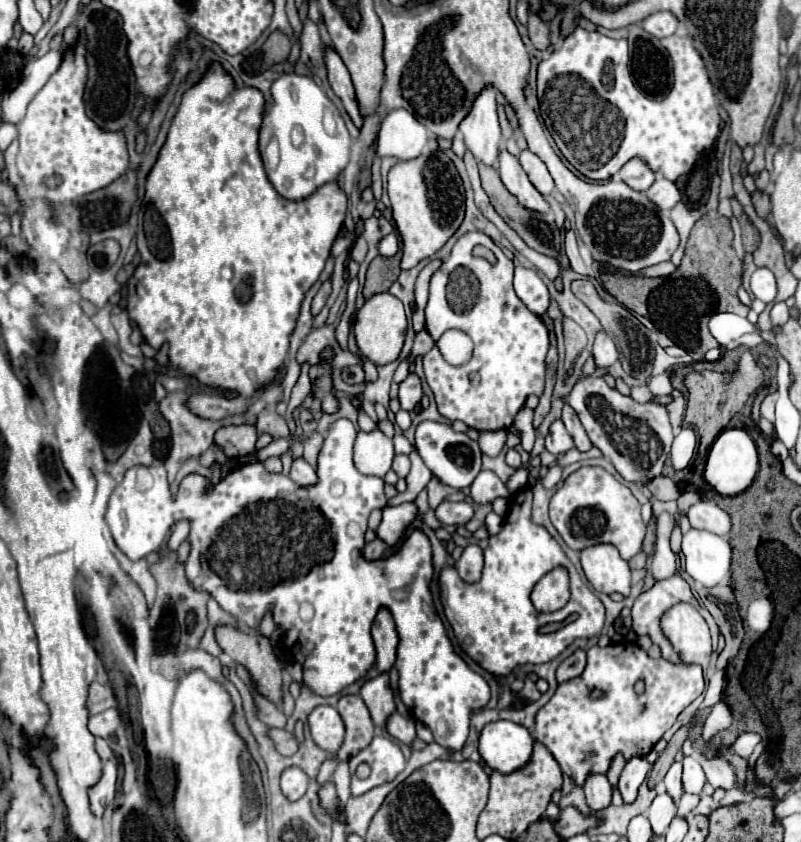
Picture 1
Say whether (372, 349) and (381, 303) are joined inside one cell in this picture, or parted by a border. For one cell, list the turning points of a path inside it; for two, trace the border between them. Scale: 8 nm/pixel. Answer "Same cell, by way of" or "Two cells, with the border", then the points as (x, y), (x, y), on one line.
Same cell, by way of (378, 326)

